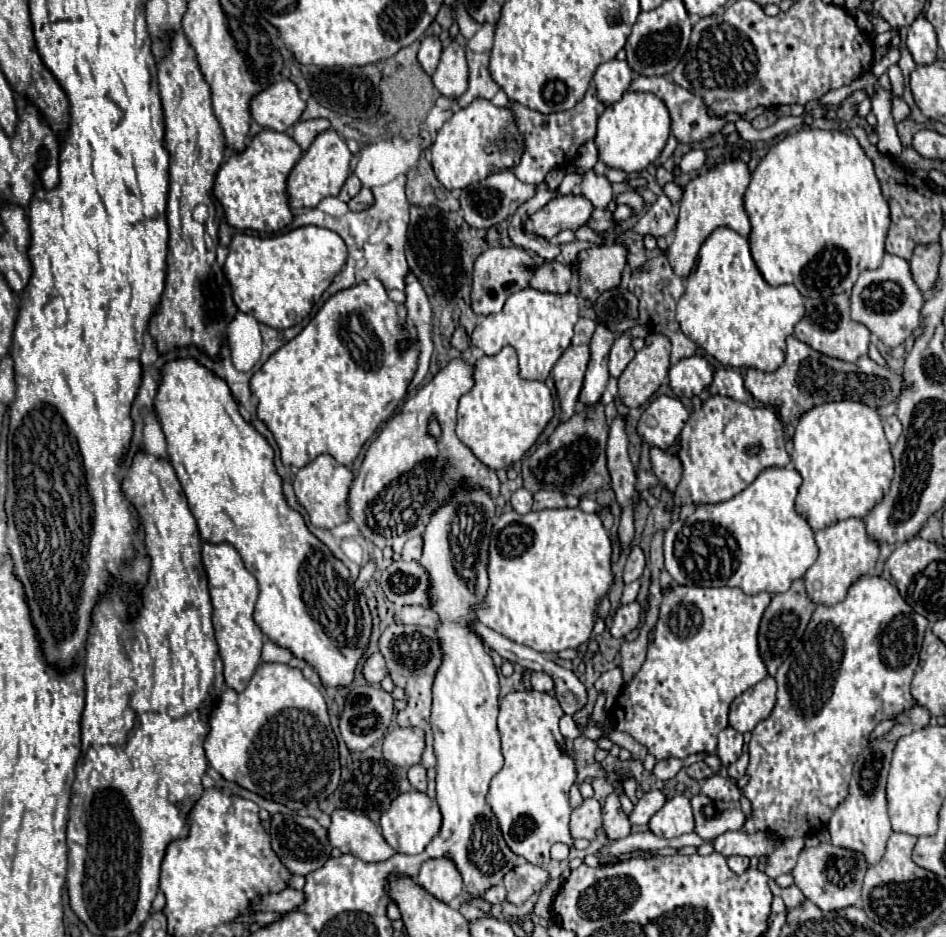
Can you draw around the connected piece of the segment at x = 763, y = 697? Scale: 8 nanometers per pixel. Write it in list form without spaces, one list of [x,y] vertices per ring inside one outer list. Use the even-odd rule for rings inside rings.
[[[767,676],[759,684],[753,686],[753,690],[747,690],[737,700],[735,710],[729,712],[729,726],[737,732],[751,732],[757,722],[761,722],[775,704],[775,692],[777,686],[773,684],[773,678]]]

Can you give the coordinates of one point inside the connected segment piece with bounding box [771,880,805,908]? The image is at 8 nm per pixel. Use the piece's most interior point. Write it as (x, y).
(793, 897)

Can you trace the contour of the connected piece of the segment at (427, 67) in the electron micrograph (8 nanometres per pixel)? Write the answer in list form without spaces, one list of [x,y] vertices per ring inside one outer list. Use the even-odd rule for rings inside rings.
[[[429,36],[429,38],[421,40],[421,48],[419,48],[417,58],[419,58],[419,62],[427,74],[435,72],[435,68],[439,64],[441,50],[443,50],[443,46],[441,46],[441,40],[437,36]]]

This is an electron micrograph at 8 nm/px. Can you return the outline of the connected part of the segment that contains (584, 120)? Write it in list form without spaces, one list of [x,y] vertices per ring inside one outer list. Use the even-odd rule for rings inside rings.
[[[591,84],[585,98],[579,100],[573,108],[569,110],[563,110],[563,112],[553,112],[553,114],[541,114],[541,112],[535,112],[523,104],[517,104],[517,102],[509,102],[507,108],[511,110],[513,118],[515,118],[515,124],[517,124],[517,130],[521,132],[523,136],[523,154],[521,154],[521,162],[517,166],[511,168],[511,172],[521,180],[521,182],[527,182],[527,184],[533,184],[533,186],[539,186],[543,184],[545,176],[555,170],[555,168],[565,168],[567,164],[573,162],[573,158],[577,156],[579,148],[587,142],[587,140],[593,140],[595,138],[595,124],[597,124],[597,116],[603,112],[605,104],[597,98],[597,90],[595,86]]]

